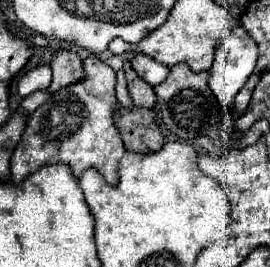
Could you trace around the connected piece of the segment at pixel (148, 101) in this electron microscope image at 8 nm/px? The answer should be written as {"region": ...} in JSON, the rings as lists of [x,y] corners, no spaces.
{"region":[[[124,61],[124,71],[126,71],[126,81],[128,81],[128,91],[134,99],[136,107],[148,107],[152,109],[156,105],[156,95],[152,85],[144,83],[144,79],[140,79],[136,75],[136,71],[130,67],[130,61]]]}

